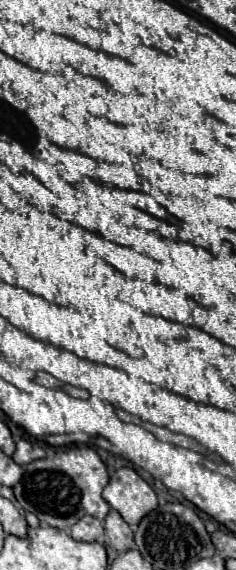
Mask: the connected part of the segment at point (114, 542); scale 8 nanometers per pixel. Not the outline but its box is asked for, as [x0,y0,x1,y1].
[104,509,134,551]

